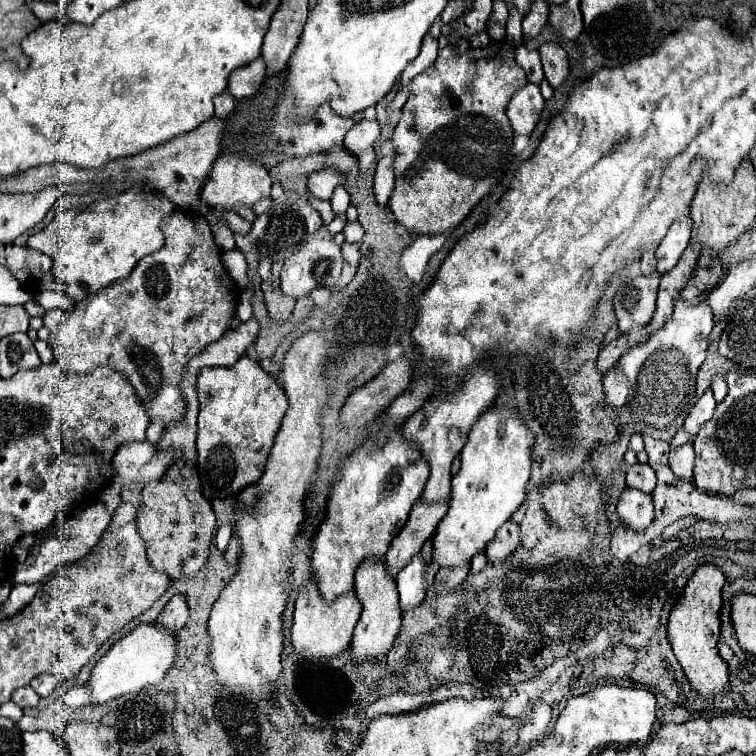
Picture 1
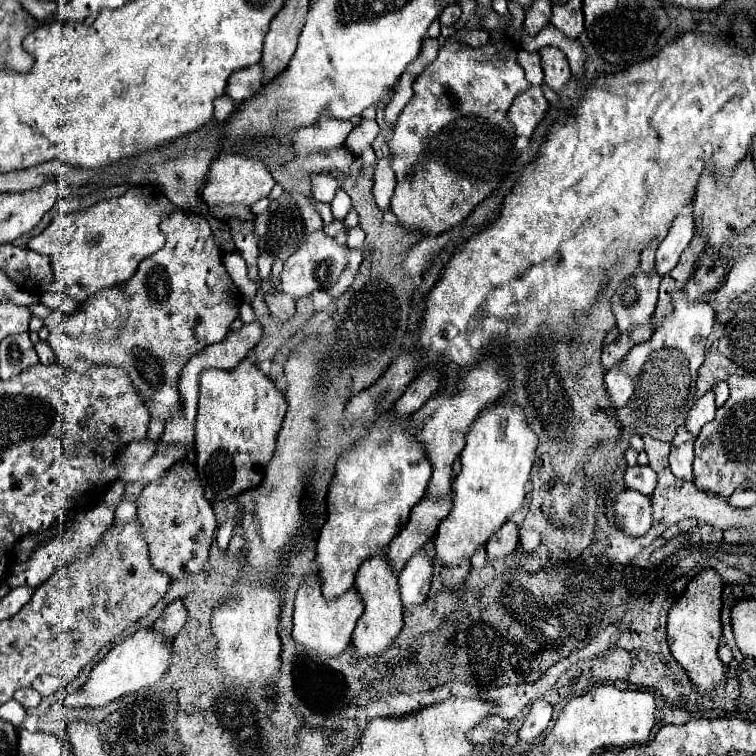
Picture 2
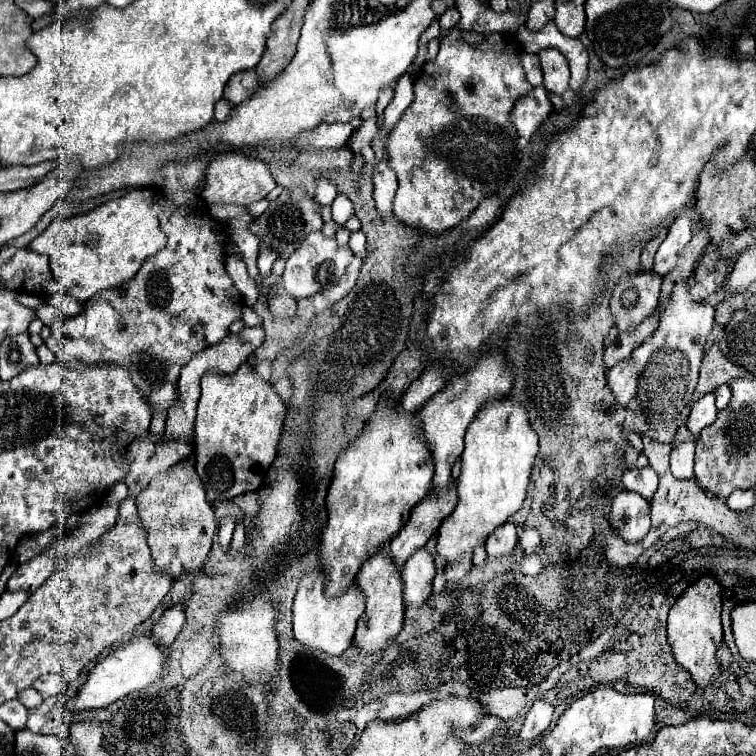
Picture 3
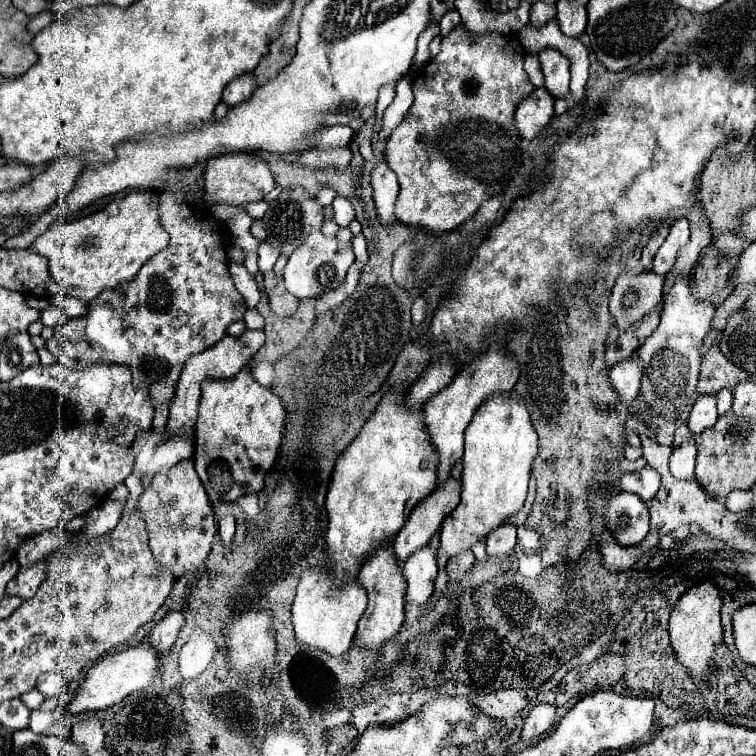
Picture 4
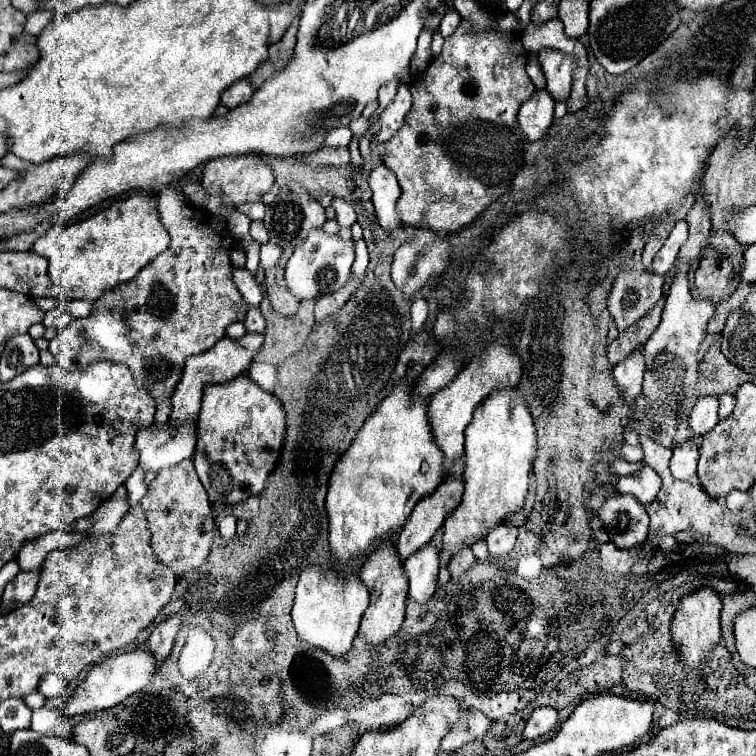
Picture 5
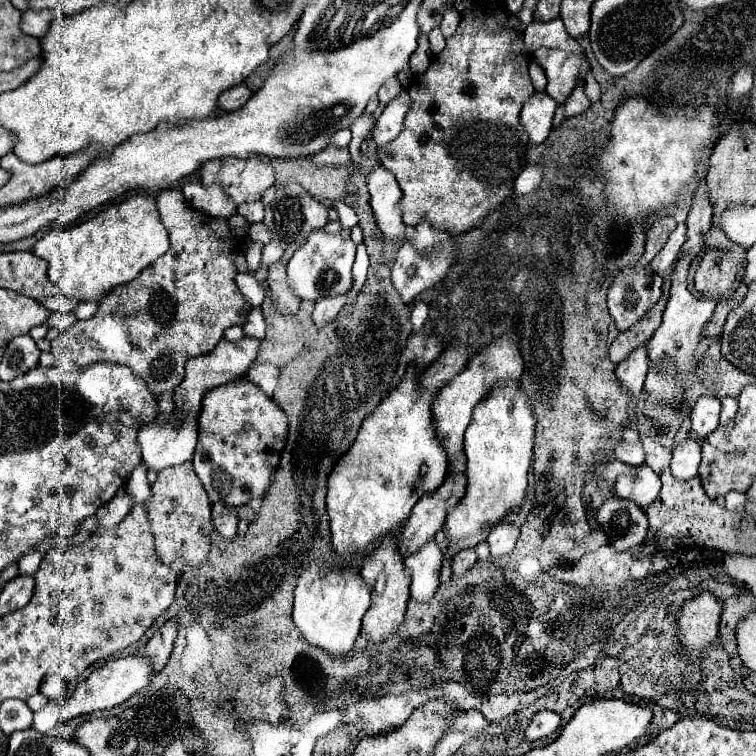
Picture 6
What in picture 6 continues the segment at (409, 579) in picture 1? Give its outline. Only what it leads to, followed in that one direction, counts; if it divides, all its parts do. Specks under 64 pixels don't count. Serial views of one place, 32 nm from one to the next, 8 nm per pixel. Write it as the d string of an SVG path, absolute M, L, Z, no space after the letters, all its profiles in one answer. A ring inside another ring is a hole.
M428 540L424 548L418 548L412 556L404 560L404 564L412 572L410 596L418 602L426 602L434 596L440 586L440 568L442 568L444 552L436 544L436 540Z

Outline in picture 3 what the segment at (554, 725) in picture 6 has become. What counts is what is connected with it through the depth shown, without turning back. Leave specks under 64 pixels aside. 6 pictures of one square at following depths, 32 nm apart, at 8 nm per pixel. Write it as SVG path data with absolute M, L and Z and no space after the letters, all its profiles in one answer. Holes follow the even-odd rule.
M544 700L533 704L528 714L526 714L524 728L519 733L519 739L525 741L536 740L542 732L546 732L552 722L556 706L559 705L552 705Z

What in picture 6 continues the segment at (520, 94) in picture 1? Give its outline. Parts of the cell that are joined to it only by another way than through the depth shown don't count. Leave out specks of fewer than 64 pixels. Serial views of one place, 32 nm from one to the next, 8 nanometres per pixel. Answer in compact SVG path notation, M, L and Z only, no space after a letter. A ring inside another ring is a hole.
M534 92L530 96L530 100L524 104L520 112L520 122L530 136L530 142L542 144L548 138L556 108L558 102L552 100L546 92Z

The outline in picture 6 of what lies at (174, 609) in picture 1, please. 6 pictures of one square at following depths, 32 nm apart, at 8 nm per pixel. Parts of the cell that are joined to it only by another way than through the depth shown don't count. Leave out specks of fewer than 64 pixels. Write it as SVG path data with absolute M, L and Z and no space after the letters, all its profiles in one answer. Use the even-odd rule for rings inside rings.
M170 620L154 634L154 638L148 640L146 648L140 648L140 656L150 660L154 672L160 672L164 668L164 664L168 662L176 632L178 632L178 626L174 620Z

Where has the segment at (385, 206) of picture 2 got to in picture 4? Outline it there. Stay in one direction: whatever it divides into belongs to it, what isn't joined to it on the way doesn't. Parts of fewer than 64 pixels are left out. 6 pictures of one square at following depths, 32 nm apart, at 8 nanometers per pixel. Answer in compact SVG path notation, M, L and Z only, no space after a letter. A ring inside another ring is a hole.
M382 162L372 170L370 184L374 188L374 204L376 204L376 212L378 212L382 226L396 224L398 218L394 214L394 202L400 192L396 174Z

